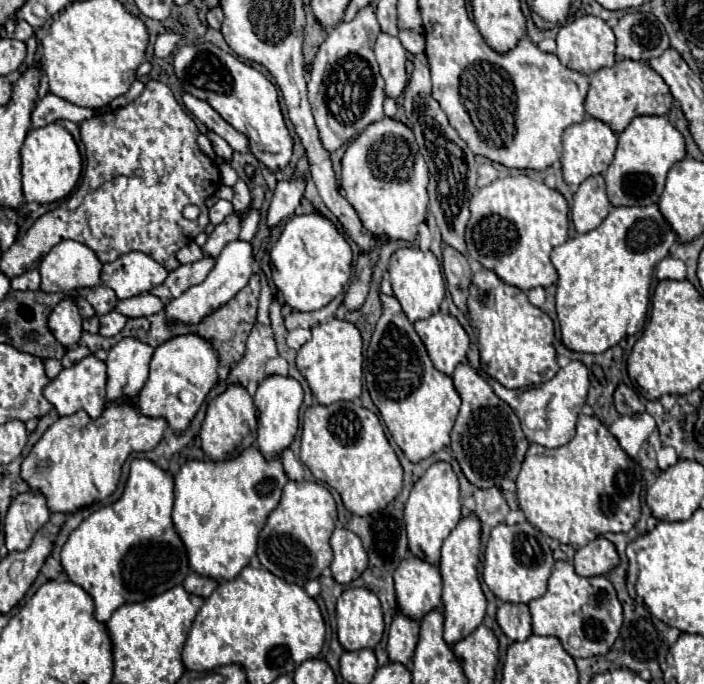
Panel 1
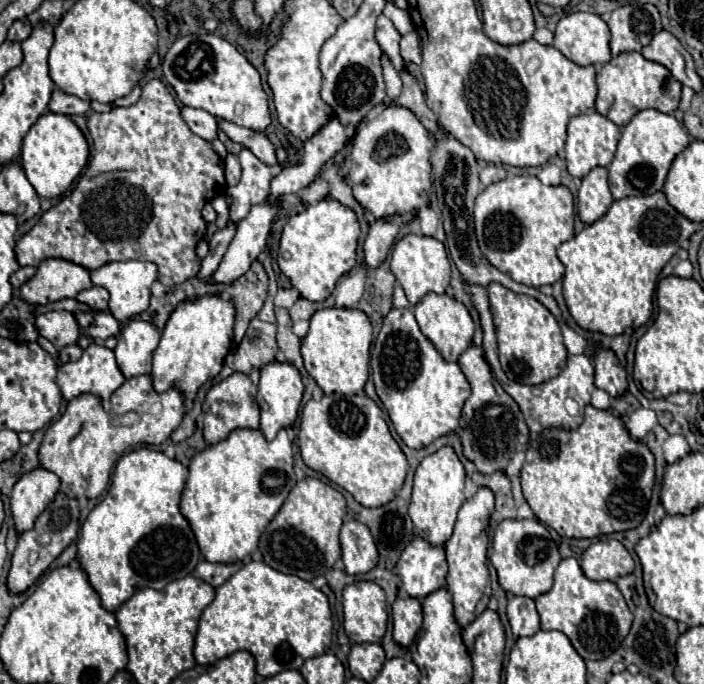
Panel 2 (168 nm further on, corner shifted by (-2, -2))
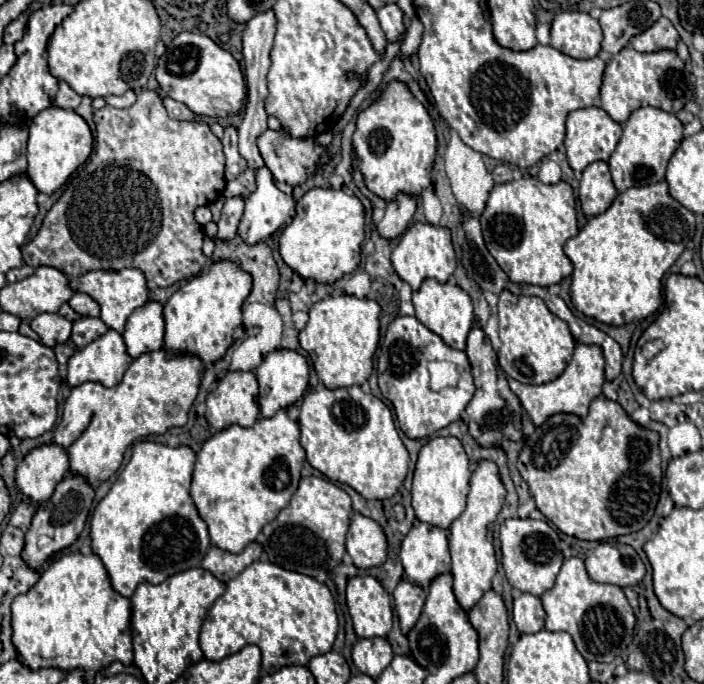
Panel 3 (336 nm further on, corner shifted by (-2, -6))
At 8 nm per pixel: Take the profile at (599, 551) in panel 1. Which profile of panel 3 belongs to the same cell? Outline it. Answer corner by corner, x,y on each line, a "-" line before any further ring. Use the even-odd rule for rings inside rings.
602,541
594,551
590,551
590,555
586,557
586,571
588,575
598,581
598,583
612,583
618,587
630,587
636,585
644,579
646,575
646,565
642,561
642,557
636,553
634,547
630,545
622,545
622,549
616,543
610,541

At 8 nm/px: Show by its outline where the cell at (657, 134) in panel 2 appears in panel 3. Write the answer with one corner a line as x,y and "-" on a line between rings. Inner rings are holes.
640,107
636,109
630,119
624,123
622,139
618,141
618,147
610,155
610,173
612,181
618,191
626,191
630,187
644,187
652,185
664,179
668,159
678,149
682,135
682,123
674,113
666,113
658,107

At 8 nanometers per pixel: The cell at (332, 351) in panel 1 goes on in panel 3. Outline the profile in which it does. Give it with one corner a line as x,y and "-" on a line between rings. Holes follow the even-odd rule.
336,293
314,303
308,311
310,319
300,331
300,345
314,361
318,379
328,387
362,385
374,367
374,353
380,339
380,305
372,299

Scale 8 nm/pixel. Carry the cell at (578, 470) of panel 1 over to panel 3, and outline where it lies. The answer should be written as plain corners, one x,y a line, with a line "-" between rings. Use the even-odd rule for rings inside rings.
598,395
586,417
556,413
536,427
536,431
524,439
516,467
528,483
540,513
546,515
562,533
586,541
602,541
636,533
652,519
662,483
658,441
658,433
634,423
620,403

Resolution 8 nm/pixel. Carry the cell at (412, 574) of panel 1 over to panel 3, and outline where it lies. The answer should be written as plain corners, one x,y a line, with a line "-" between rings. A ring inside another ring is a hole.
416,521
402,541
400,559
406,577
420,587
428,587
436,575
450,571
446,529

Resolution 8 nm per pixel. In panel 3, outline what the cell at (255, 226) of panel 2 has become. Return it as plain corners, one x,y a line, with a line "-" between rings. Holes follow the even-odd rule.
268,167
256,169
256,189
246,197
238,233
246,243
258,243
276,233
294,209
294,199
274,185

